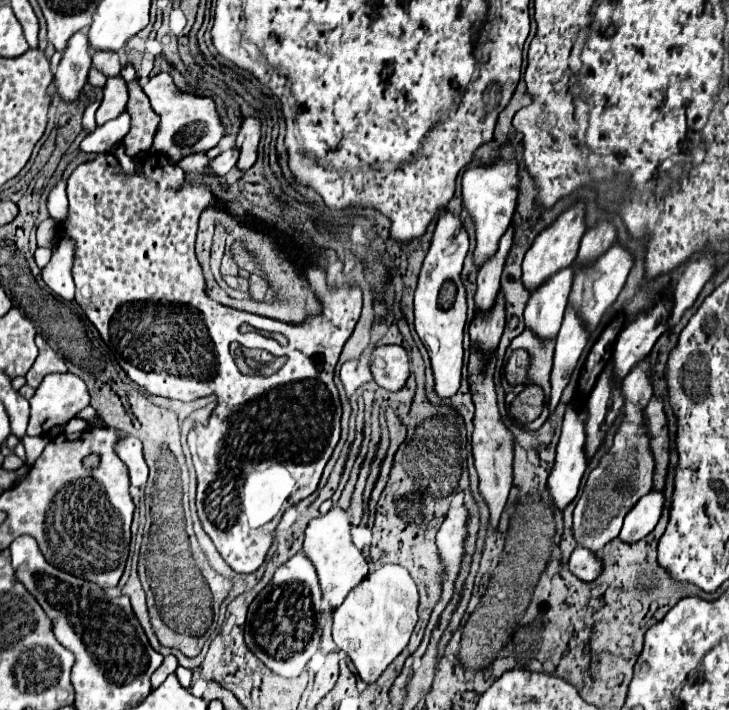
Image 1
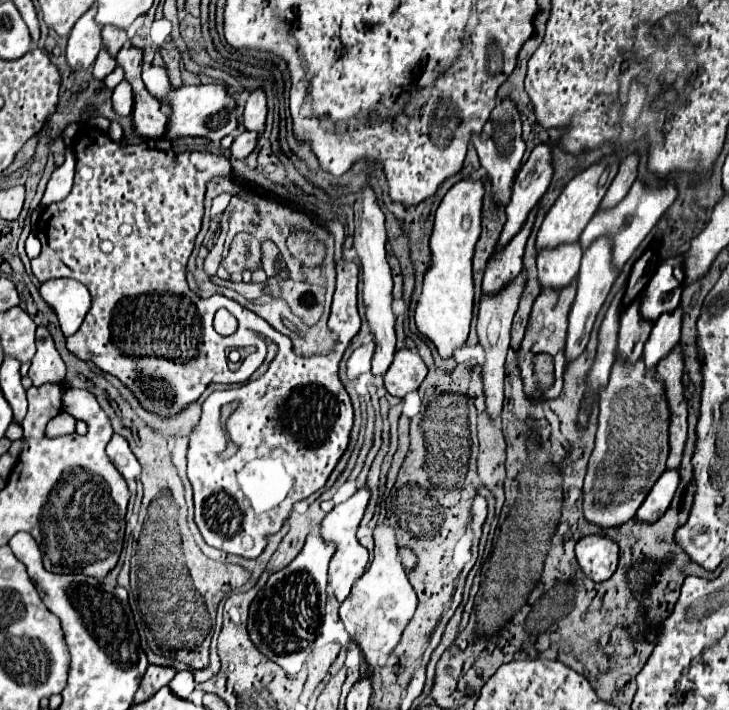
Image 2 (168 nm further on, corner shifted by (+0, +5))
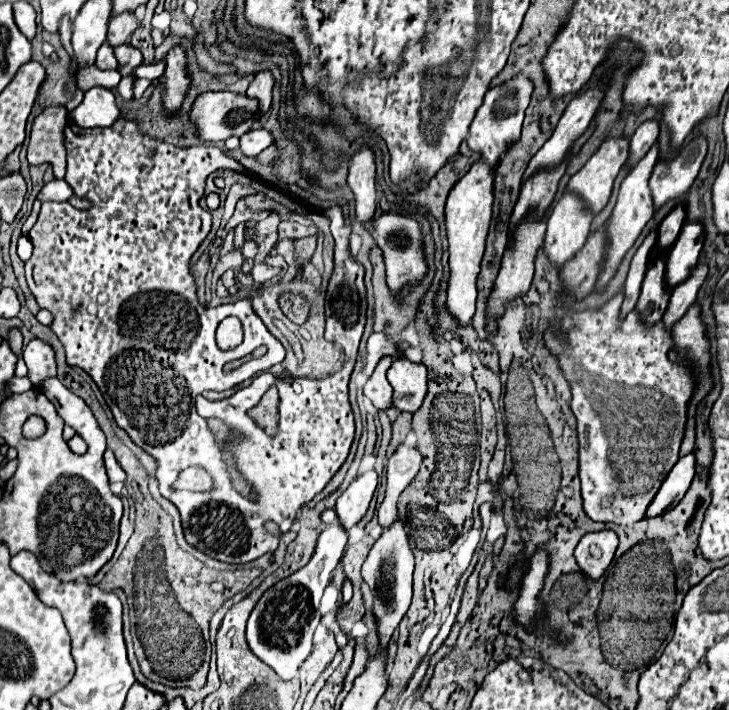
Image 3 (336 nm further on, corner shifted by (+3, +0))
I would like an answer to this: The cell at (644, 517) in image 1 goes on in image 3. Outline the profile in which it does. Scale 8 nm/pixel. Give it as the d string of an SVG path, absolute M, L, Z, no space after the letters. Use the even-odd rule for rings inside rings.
M691 452L683 458L679 458L679 462L673 466L673 470L665 478L663 486L659 488L655 500L651 502L647 516L661 516L667 510L675 508L681 502L681 498L685 496L685 492L689 490L693 476L695 476L695 454Z

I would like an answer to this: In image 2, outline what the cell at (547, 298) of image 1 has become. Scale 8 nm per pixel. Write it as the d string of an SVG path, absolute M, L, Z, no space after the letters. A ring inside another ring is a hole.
M580 243L572 245L560 245L556 249L542 251L538 255L538 281L542 289L554 289L560 291L572 283L572 279L578 273L582 259Z

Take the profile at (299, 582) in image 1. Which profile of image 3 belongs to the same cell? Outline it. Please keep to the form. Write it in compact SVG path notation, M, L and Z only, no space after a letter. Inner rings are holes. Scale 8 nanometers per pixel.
M333 524L325 528L317 540L317 550L311 558L311 562L301 568L299 572L291 574L289 578L277 582L273 588L269 588L257 606L253 608L249 622L247 622L247 642L253 654L263 660L267 666L275 670L275 674L281 680L293 680L297 676L299 664L309 656L311 652L311 640L315 626L321 620L319 612L319 600L325 590L325 586L331 580L333 568L339 564L345 544L347 544L347 530L341 528L341 524Z

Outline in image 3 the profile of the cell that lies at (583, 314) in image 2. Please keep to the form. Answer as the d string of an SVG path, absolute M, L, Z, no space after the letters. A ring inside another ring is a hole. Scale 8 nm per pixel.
M655 142L655 146L643 156L641 162L637 162L631 172L627 174L627 178L621 182L621 188L619 188L619 198L617 198L617 204L615 204L615 210L611 214L611 218L607 220L609 222L609 228L607 228L607 258L605 258L605 264L603 264L603 270L599 274L599 280L595 284L595 288L603 288L611 276L615 274L621 258L625 256L625 252L633 246L633 242L637 240L637 236L641 234L643 226L651 220L653 216L653 198L651 198L651 190L649 190L649 176L653 172L653 166L659 158L659 142Z

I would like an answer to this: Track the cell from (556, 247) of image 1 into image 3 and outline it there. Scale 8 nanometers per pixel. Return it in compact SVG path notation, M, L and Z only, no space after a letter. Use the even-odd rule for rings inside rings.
M607 138L587 160L587 164L569 180L567 188L573 188L573 192L577 192L591 208L591 212L601 212L611 196L613 182L621 166L627 162L627 156L629 138Z

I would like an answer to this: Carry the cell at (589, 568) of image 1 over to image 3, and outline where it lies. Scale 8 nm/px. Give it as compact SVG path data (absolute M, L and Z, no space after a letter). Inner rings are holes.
M599 530L585 534L575 548L579 568L593 580L601 578L615 556L617 544L619 544L617 534L613 530Z

